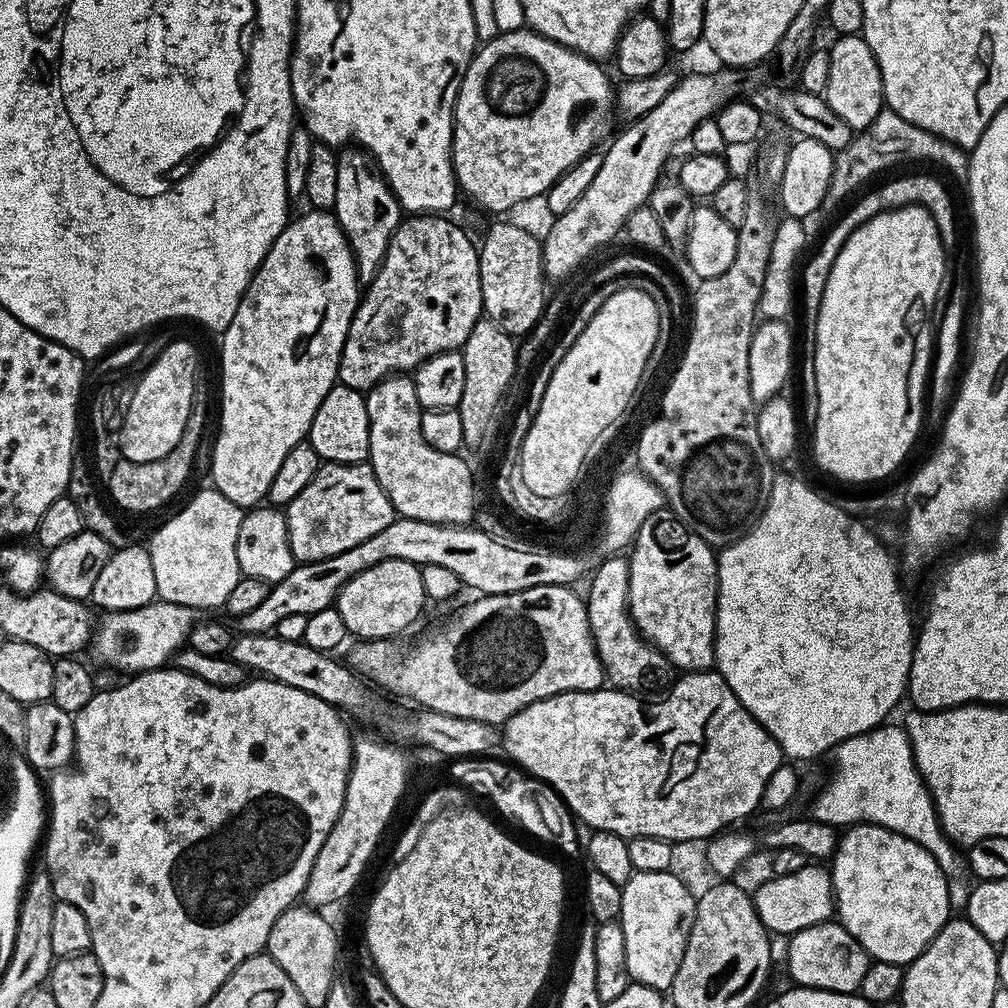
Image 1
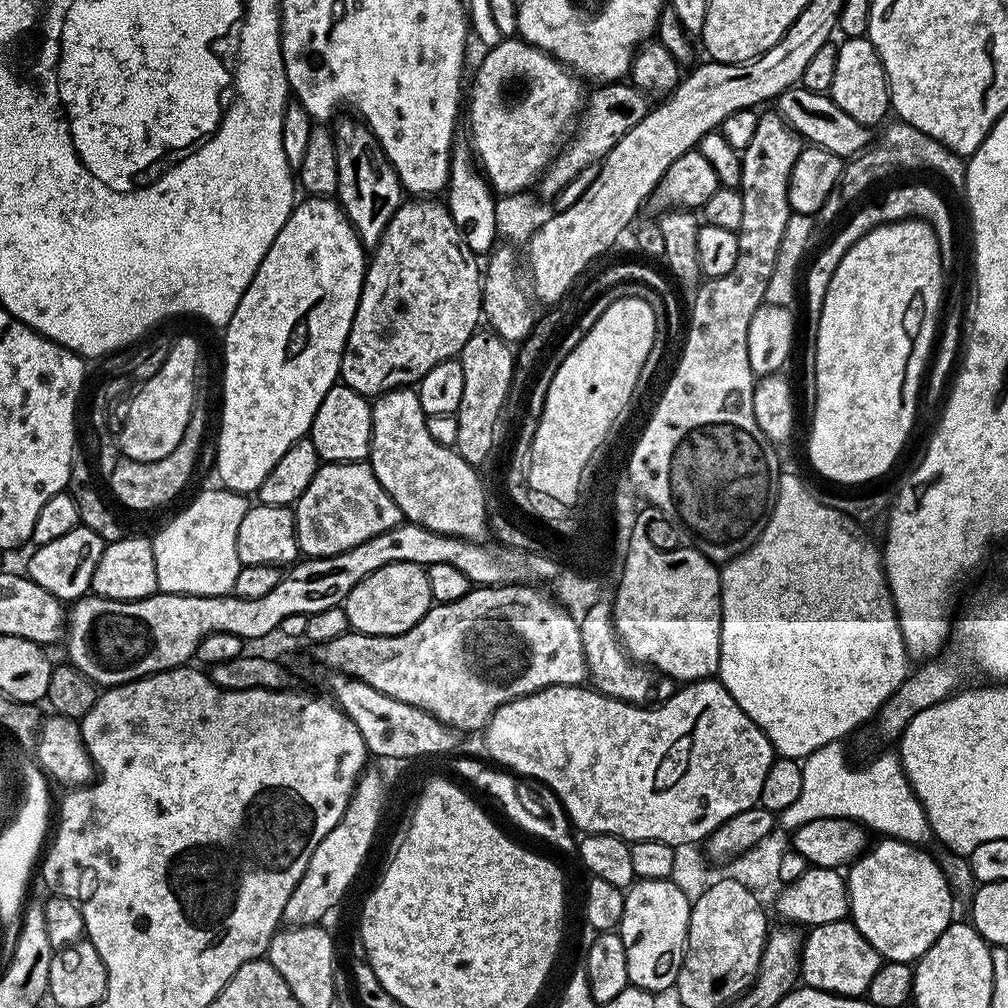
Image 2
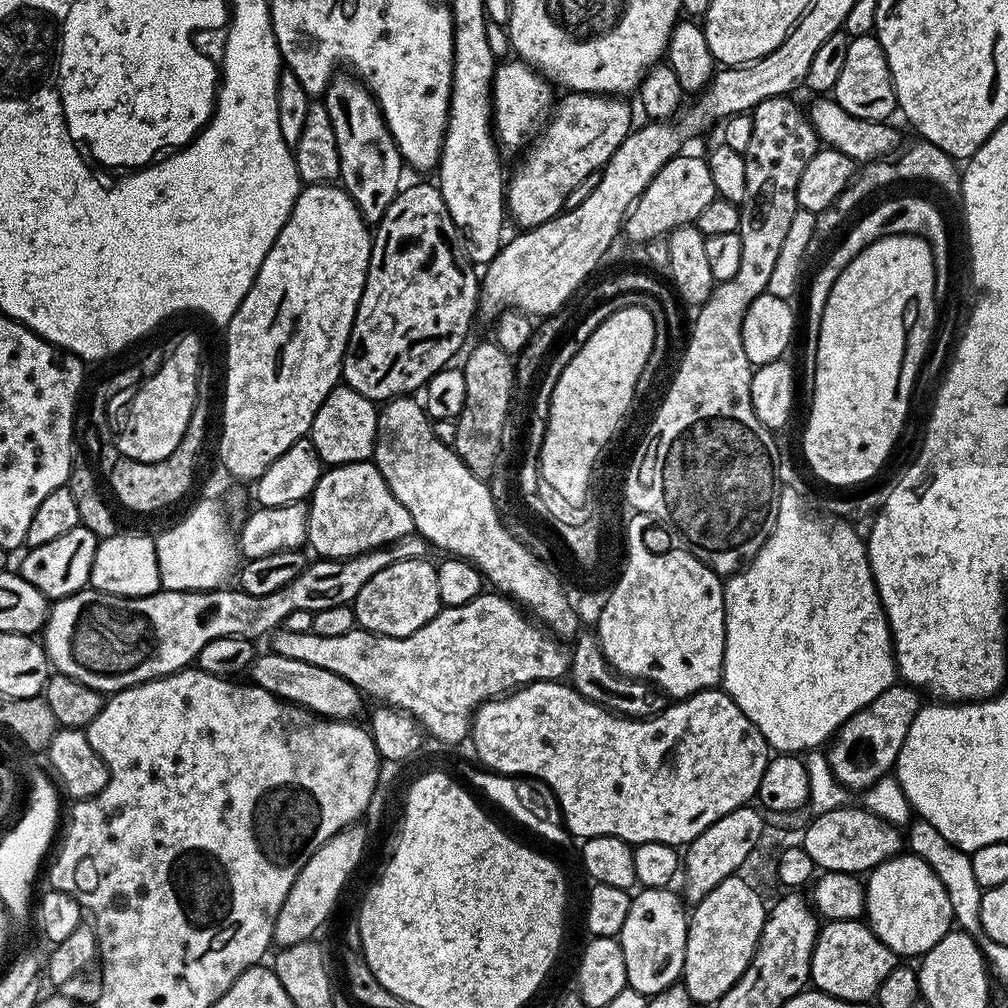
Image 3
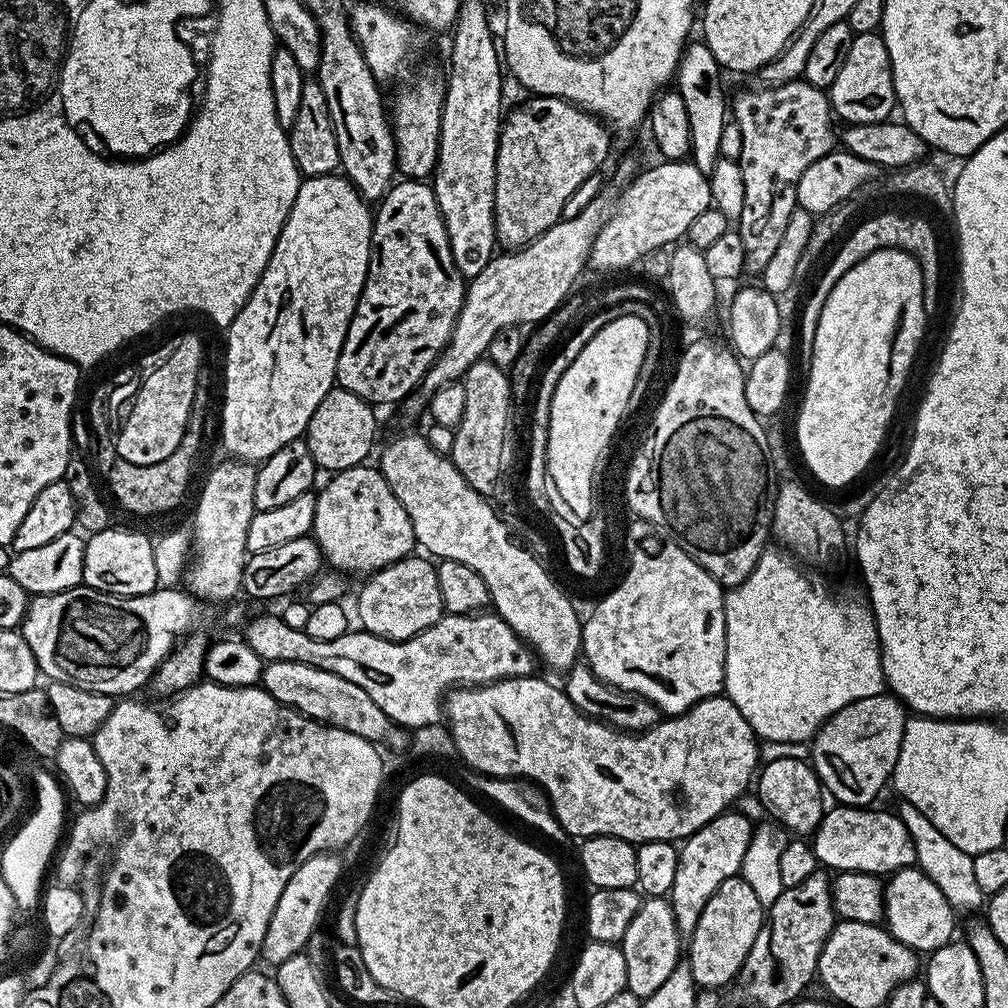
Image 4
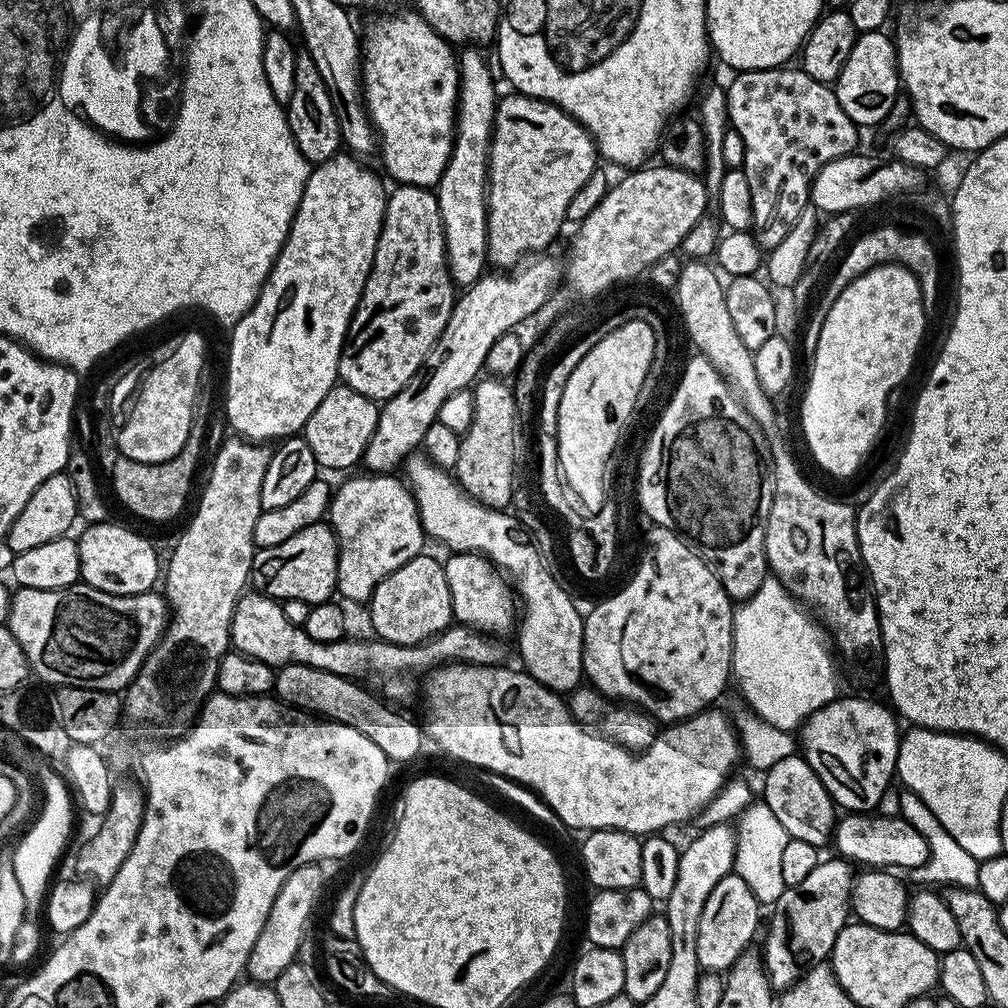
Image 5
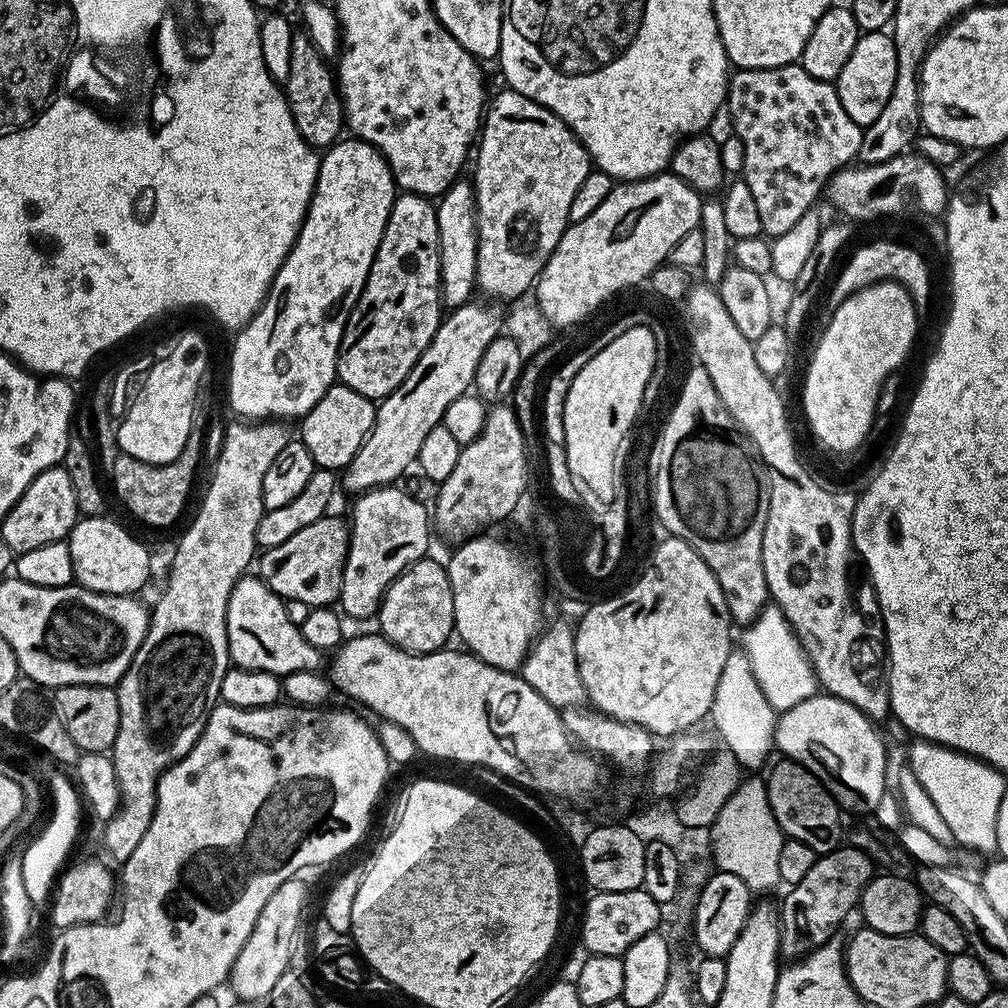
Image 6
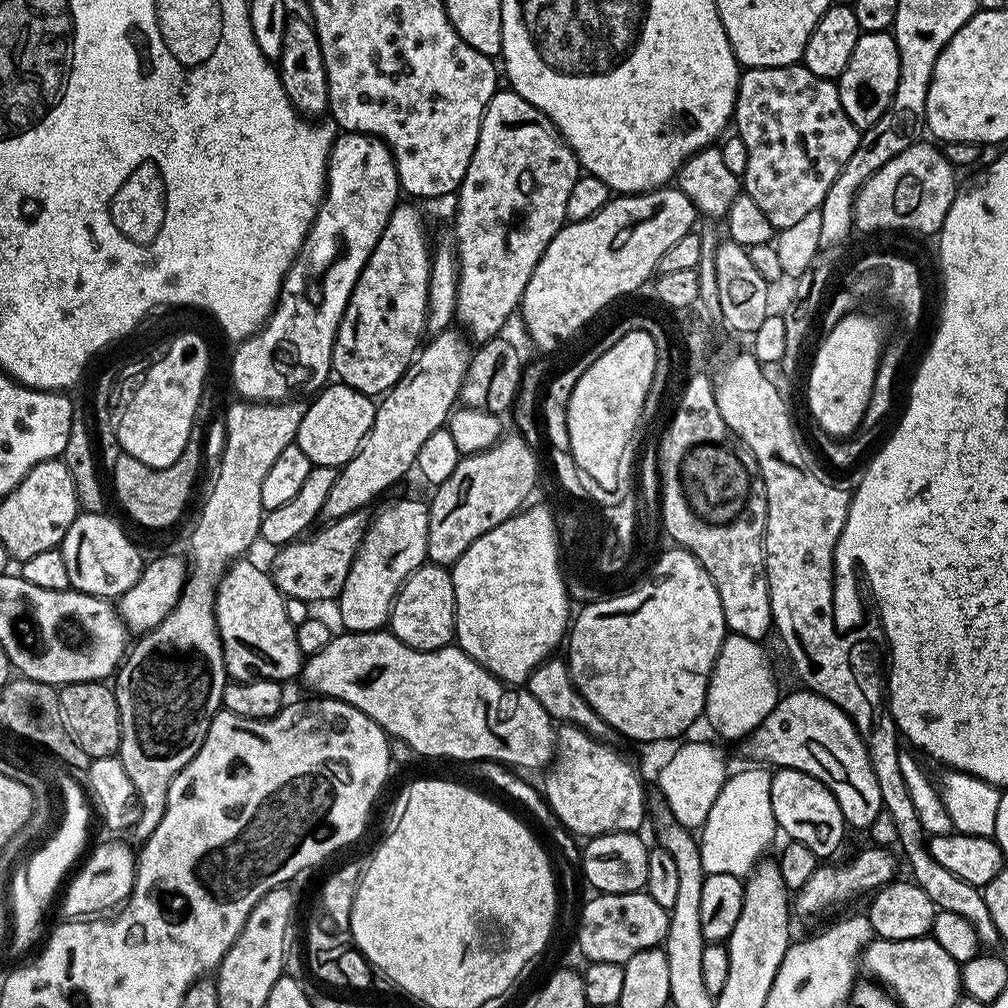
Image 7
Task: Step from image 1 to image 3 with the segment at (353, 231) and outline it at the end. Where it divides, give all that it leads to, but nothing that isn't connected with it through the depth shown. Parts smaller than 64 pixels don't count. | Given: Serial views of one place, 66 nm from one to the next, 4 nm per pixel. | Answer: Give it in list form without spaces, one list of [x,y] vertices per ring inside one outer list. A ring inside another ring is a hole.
[[[337,74],[332,77],[332,81],[328,83],[328,88],[322,97],[322,103],[326,106],[326,110],[330,114],[330,122],[334,126],[334,142],[338,142],[339,183],[348,193],[348,197],[356,203],[365,221],[369,225],[375,226],[380,223],[386,210],[390,210],[390,202],[394,202],[394,198],[400,193],[402,187],[400,171],[405,171],[406,165],[400,158],[400,151],[390,130],[384,125],[384,115],[380,113],[380,106],[376,99],[355,75],[347,75]]]

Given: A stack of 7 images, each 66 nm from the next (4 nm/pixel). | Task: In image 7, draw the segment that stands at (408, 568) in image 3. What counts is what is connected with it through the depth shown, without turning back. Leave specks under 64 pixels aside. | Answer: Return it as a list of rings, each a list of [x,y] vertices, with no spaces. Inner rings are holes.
[[[425,562],[412,571],[392,602],[390,630],[414,650],[429,652],[449,647],[456,635],[456,599],[452,573],[445,565]]]

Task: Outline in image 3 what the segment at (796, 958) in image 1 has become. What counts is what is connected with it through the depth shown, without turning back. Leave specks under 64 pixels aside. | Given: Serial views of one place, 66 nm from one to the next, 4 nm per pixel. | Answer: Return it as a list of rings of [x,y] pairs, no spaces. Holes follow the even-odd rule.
[[[863,919],[829,920],[816,934],[810,962],[810,984],[817,992],[860,1006],[863,1000],[871,1001],[875,997],[886,976],[897,966],[896,953],[873,934]]]

